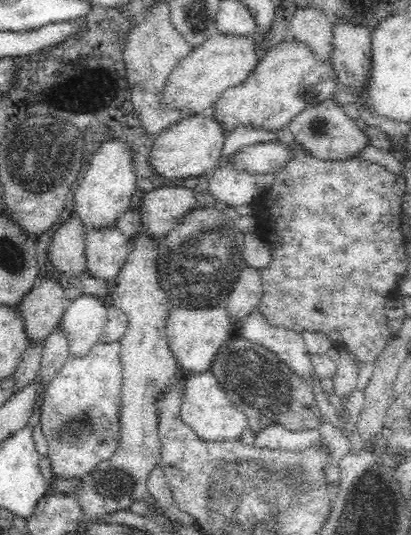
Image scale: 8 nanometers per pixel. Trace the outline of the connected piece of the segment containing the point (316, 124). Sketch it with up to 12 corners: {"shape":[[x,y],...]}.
{"shape":[[331,99],[288,128],[323,161],[355,159],[369,145]]}

